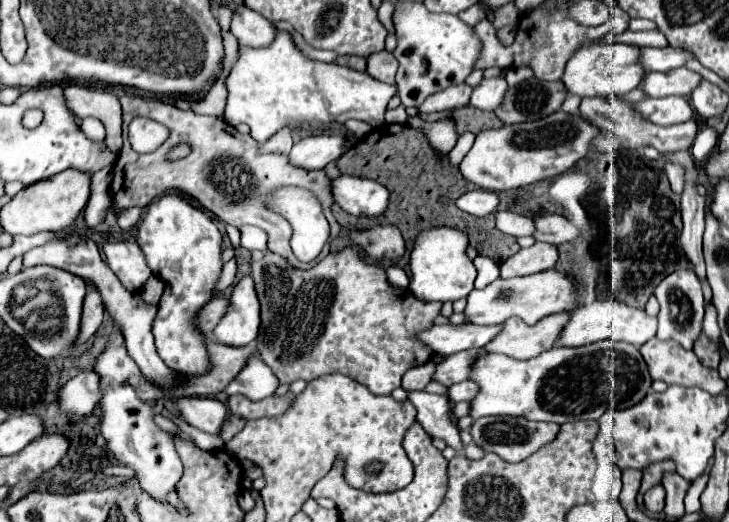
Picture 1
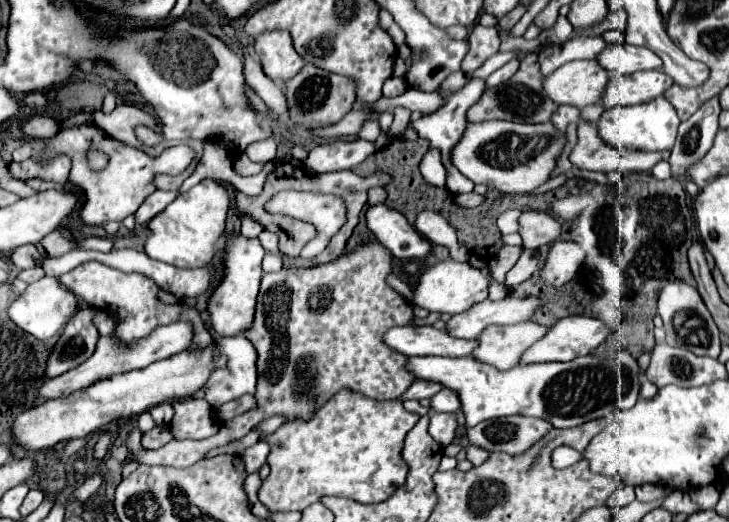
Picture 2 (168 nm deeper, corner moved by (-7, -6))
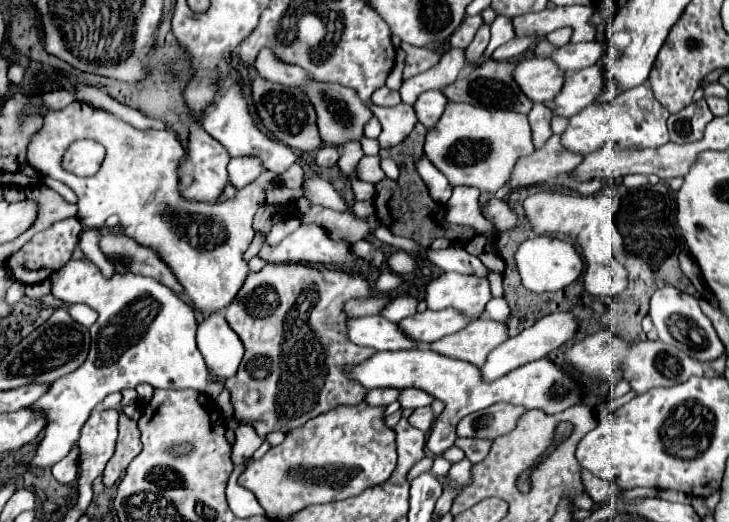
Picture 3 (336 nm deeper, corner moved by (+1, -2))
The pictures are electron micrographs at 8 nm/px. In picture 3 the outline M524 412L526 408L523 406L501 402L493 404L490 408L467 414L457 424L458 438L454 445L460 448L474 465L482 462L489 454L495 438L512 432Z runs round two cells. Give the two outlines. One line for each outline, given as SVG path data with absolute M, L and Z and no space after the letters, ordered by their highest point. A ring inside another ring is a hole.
M507 402L493 404L490 408L467 414L457 424L457 437L491 439L507 435L518 424L521 415L526 412L523 406Z
M456 438L454 445L464 452L467 459L474 465L482 462L489 454L493 441L491 439Z

